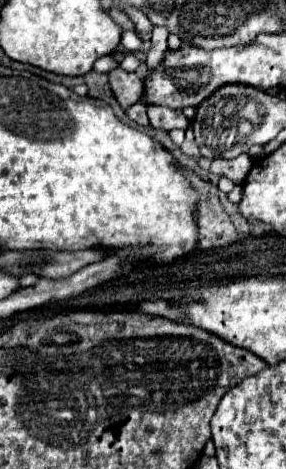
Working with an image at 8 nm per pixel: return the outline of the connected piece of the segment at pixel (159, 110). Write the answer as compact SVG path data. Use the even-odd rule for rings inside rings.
M147 105L147 115L149 115L149 123L155 129L163 129L163 131L171 131L171 129L187 129L189 121L181 111L169 109L169 107L155 107L155 105Z

